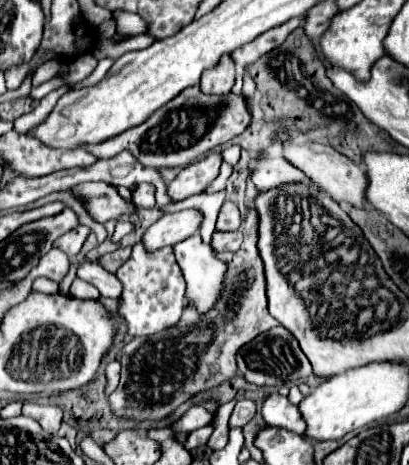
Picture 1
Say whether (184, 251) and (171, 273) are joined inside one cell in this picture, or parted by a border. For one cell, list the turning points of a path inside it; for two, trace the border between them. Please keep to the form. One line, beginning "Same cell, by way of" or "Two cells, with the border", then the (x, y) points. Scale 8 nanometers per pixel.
Two cells, with the border (173, 245), (177, 264), (179, 264), (179, 268), (183, 271), (186, 282), (187, 302)

